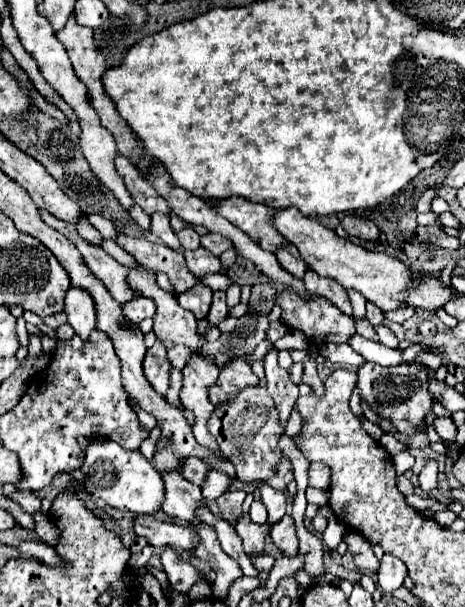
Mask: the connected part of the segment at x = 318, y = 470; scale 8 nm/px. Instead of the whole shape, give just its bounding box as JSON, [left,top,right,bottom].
[308,464,330,490]

